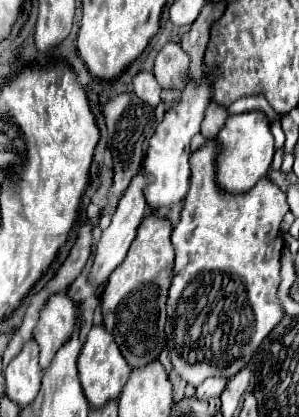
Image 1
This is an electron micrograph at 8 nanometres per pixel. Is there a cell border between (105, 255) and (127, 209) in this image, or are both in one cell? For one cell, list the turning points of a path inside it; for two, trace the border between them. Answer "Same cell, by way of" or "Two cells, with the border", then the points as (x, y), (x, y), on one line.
Same cell, by way of (117, 224)

